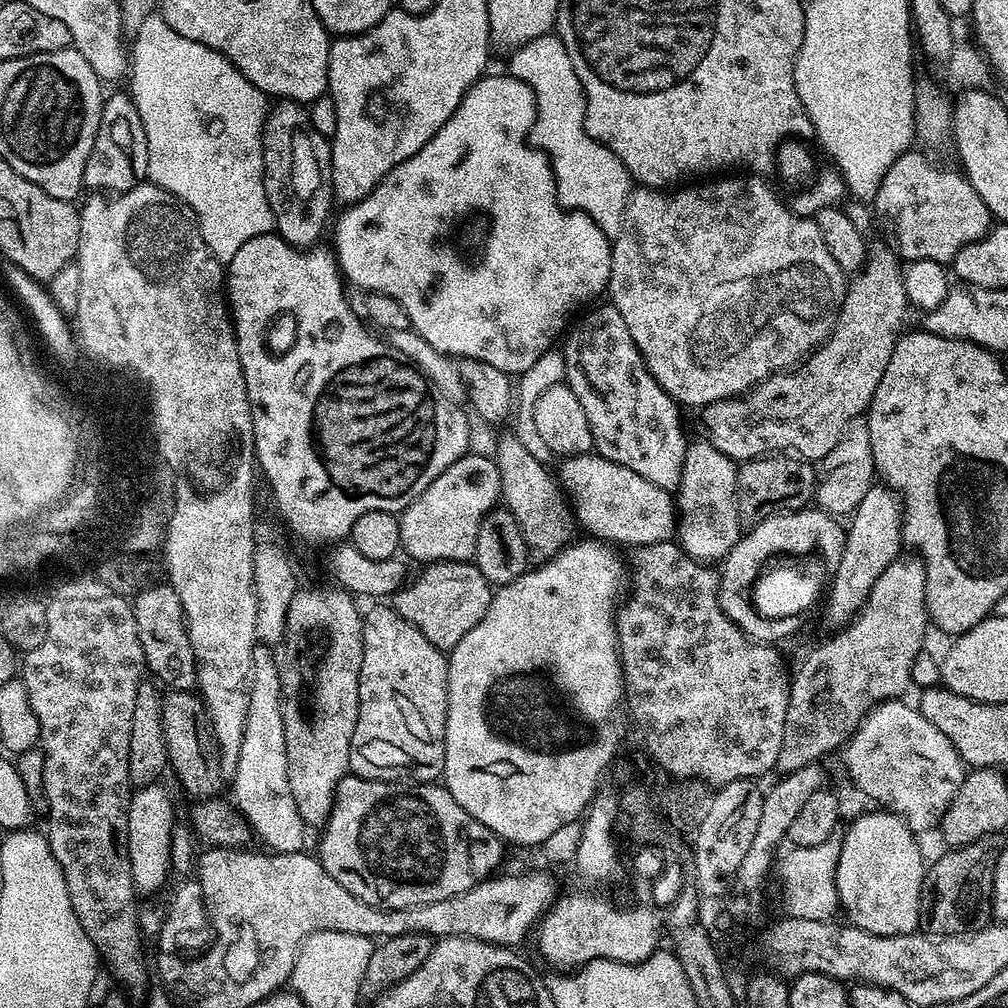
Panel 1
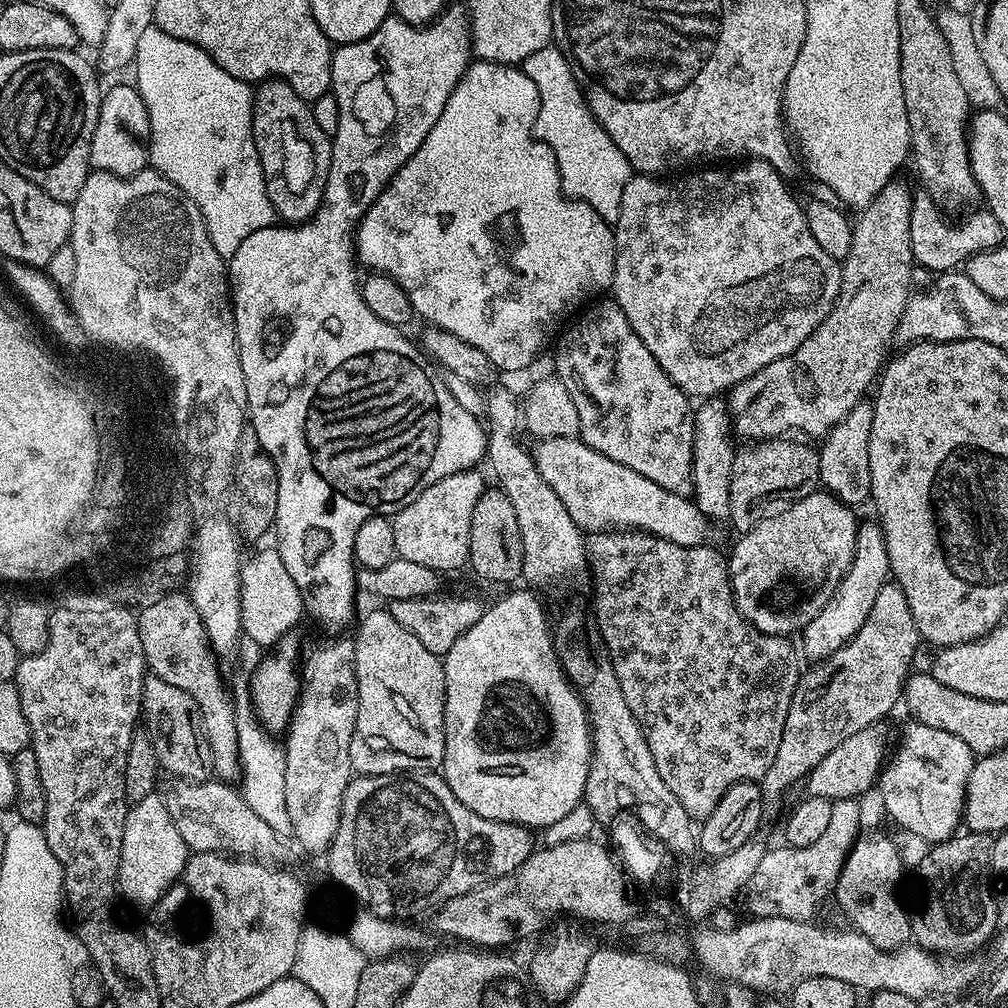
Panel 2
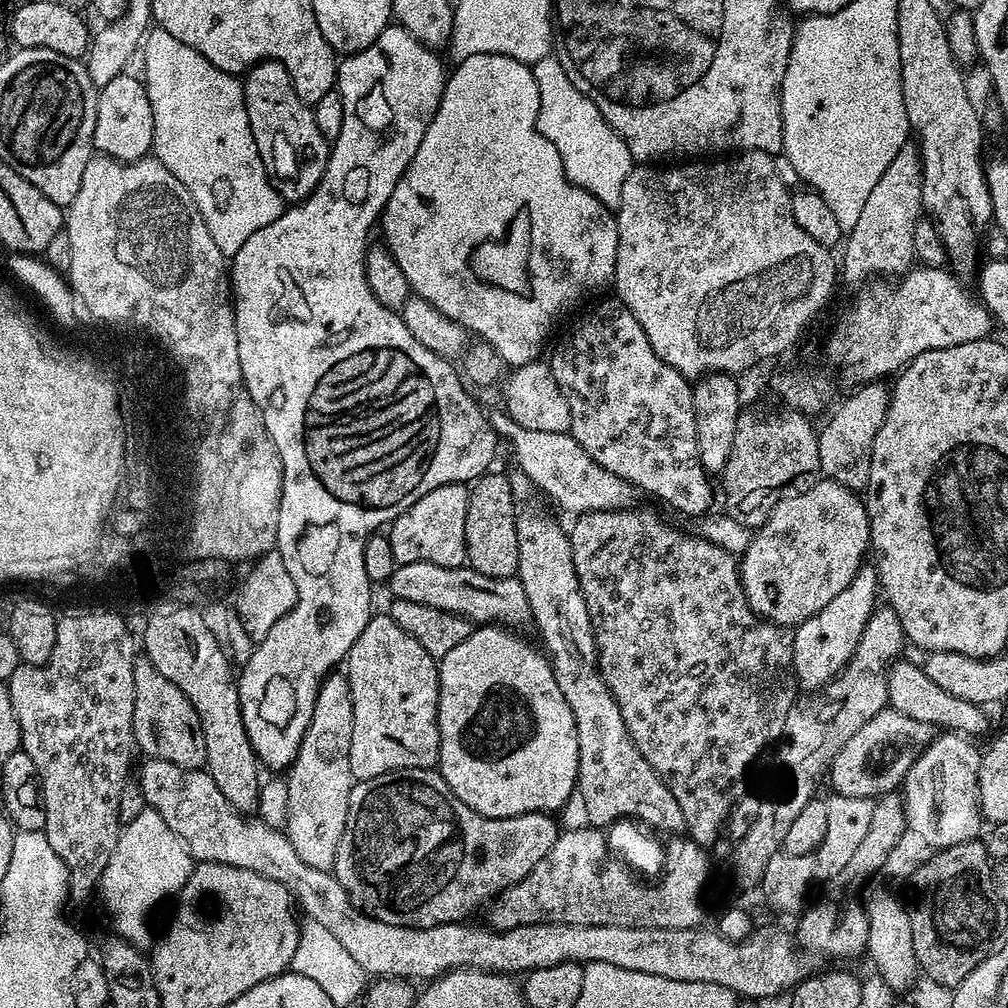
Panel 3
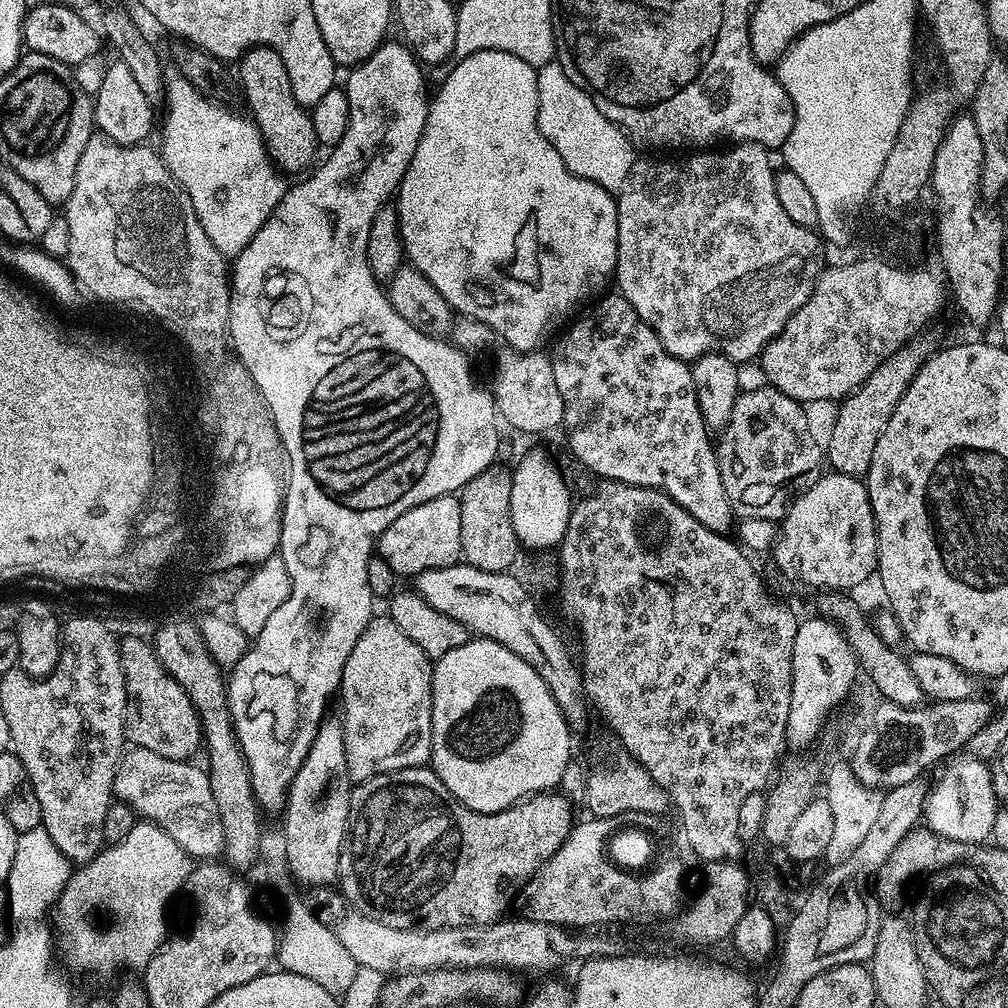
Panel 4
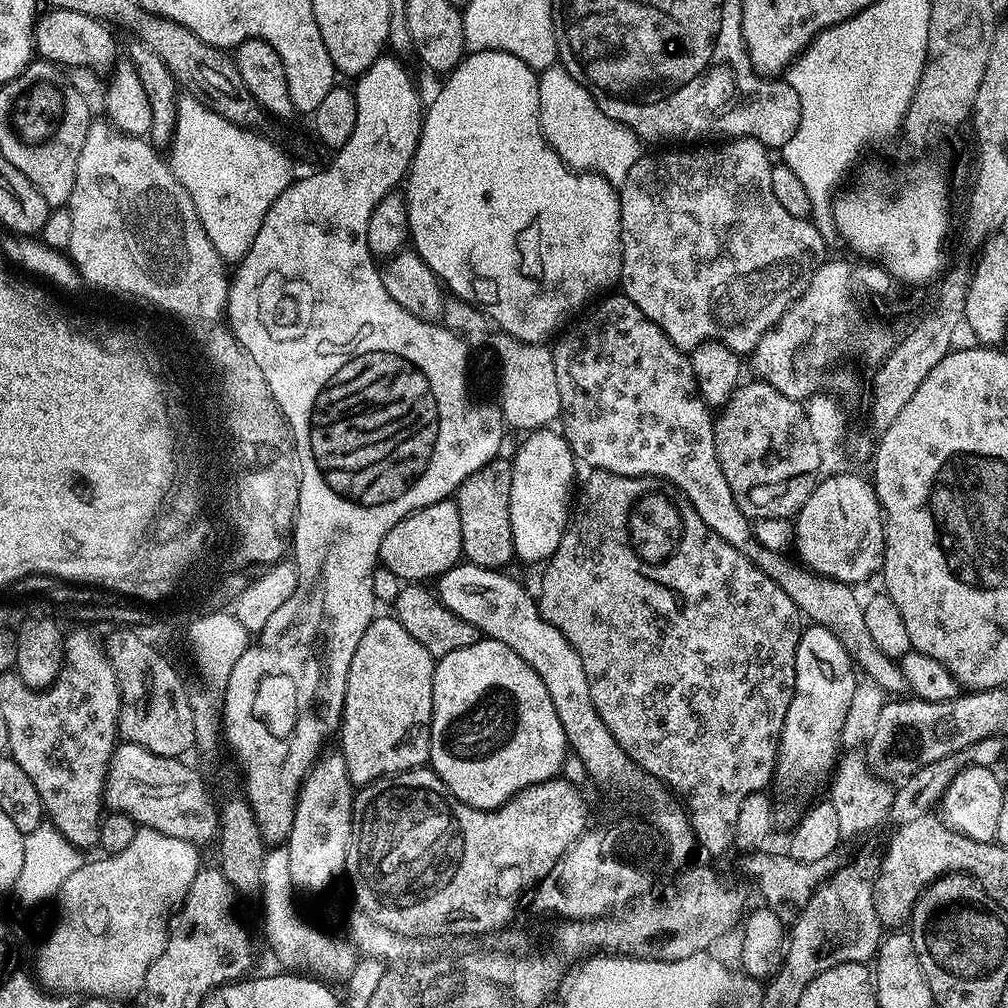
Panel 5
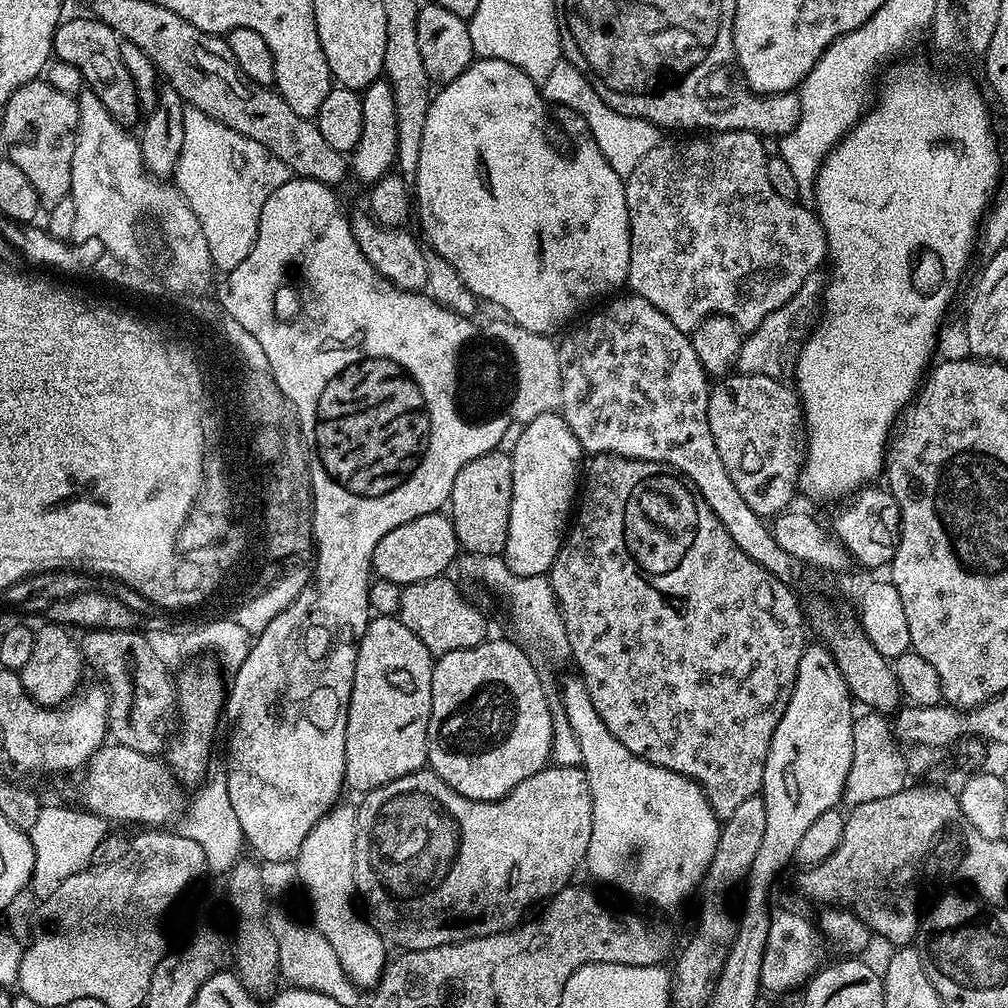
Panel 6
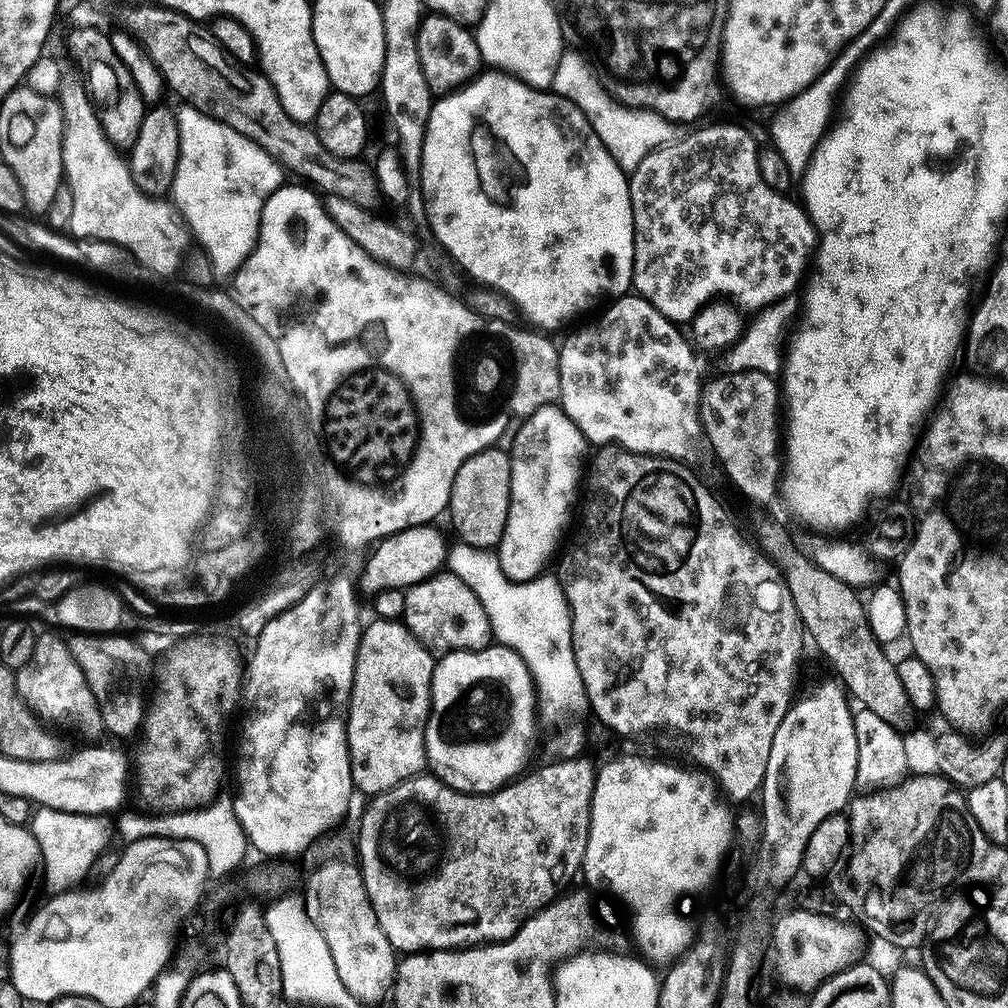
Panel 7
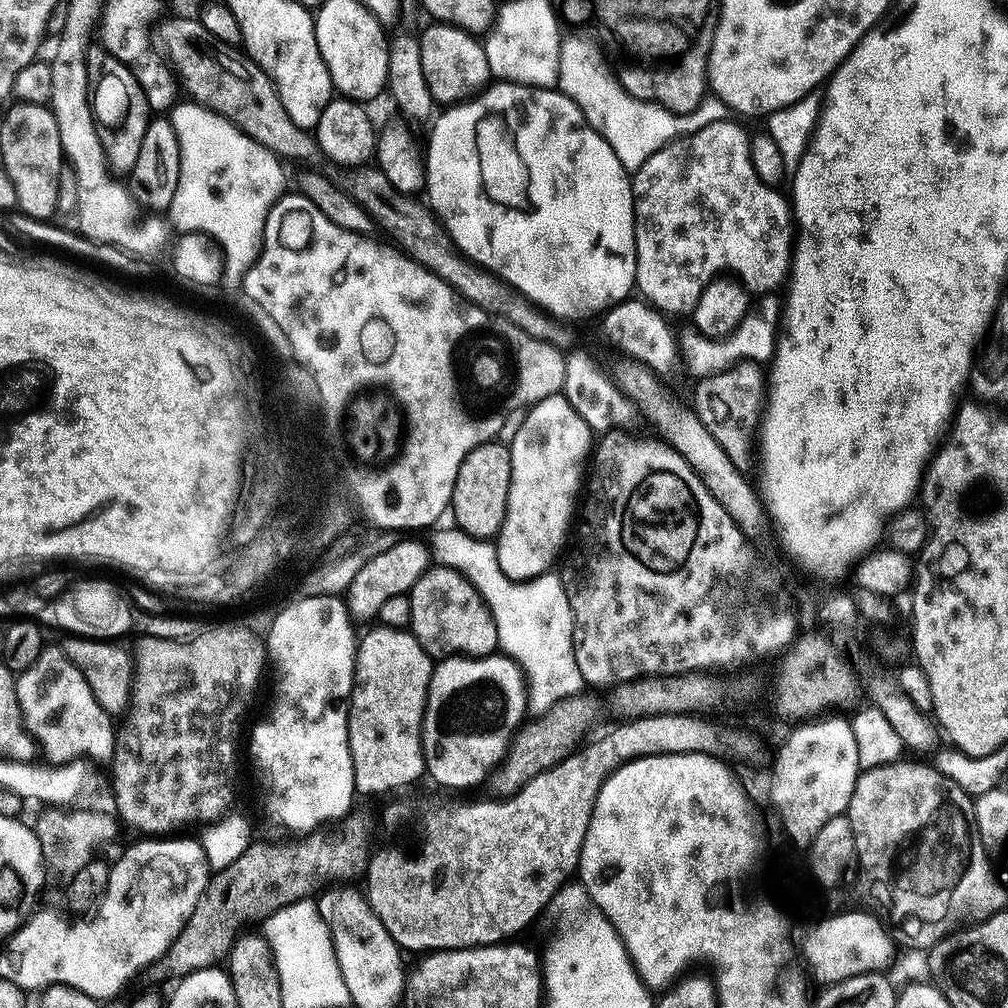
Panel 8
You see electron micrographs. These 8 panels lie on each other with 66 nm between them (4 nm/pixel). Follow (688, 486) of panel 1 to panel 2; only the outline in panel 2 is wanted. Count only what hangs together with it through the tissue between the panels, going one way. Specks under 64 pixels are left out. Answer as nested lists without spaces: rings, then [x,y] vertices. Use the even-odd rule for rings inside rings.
[[[708,398],[694,408],[694,458],[692,459],[692,496],[697,510],[713,522],[728,520],[730,514],[730,474],[737,449],[732,448],[734,433],[728,402],[724,398]]]

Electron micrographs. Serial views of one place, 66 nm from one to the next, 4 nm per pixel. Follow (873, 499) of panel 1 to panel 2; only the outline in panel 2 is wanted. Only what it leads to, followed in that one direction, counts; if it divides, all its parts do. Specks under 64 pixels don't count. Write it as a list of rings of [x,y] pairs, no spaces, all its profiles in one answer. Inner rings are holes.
[[[864,522],[859,525],[857,541],[854,542],[854,558],[850,562],[849,569],[838,582],[837,588],[830,594],[829,601],[822,610],[819,610],[818,616],[803,628],[802,652],[805,657],[809,656],[809,661],[824,660],[842,646],[846,646],[846,642],[850,642],[850,638],[858,634],[858,630],[862,630],[862,622],[870,618],[870,609],[878,598],[878,590],[882,590],[882,586],[889,583],[890,558],[886,554],[886,538],[882,534],[879,523],[871,523]]]

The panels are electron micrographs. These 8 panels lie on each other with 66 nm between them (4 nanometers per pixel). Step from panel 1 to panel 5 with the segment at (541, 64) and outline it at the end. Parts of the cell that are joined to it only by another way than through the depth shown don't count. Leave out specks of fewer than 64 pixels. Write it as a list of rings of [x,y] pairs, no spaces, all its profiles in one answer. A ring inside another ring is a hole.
[[[563,66],[545,68],[538,76],[538,102],[540,103],[540,132],[544,135],[544,143],[556,151],[560,161],[578,172],[594,172],[603,176],[613,186],[626,182],[626,174],[634,167],[642,155],[642,141],[631,128],[611,120],[594,102],[594,98],[584,85],[575,80]]]

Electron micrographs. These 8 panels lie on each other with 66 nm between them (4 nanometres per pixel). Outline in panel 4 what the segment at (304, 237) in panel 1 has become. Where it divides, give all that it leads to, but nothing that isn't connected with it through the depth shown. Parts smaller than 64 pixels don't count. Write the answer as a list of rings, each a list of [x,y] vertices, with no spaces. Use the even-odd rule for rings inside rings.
[[[264,44],[248,49],[239,60],[240,84],[244,87],[245,98],[248,99],[247,111],[264,135],[264,144],[268,148],[272,163],[284,174],[304,171],[307,173],[317,163],[318,141],[309,109],[304,108],[294,98],[290,74],[286,74],[286,62],[282,62],[278,50],[267,48]]]

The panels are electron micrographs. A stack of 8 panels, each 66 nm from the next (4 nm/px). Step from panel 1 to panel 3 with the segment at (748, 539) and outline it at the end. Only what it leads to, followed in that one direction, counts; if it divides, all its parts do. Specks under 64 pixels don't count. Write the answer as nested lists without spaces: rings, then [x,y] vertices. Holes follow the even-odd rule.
[[[822,478],[821,481],[812,485],[807,491],[804,490],[794,496],[786,496],[778,501],[773,508],[766,522],[761,526],[760,530],[753,533],[751,542],[746,551],[740,556],[740,581],[743,584],[743,592],[746,594],[747,601],[750,602],[752,609],[765,620],[771,621],[773,624],[780,624],[784,627],[795,627],[806,618],[812,617],[826,606],[835,595],[840,594],[850,586],[850,582],[854,580],[858,570],[865,565],[870,547],[871,540],[869,538],[869,520],[867,507],[864,505],[863,499],[855,492],[849,490],[848,487],[842,486],[840,483],[834,483],[833,480]]]

